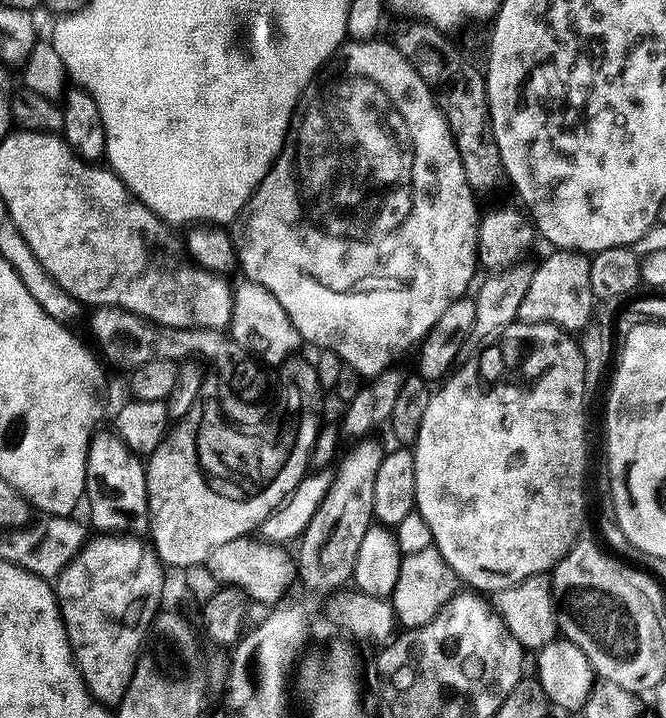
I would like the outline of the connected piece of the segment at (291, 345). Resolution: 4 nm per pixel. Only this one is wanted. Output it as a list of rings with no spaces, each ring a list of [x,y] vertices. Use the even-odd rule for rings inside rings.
[[[247,278],[241,281],[240,285],[237,283],[232,289],[230,339],[244,349],[245,353],[251,354],[265,365],[283,365],[289,357],[299,353],[296,351],[302,347],[300,331],[292,325],[286,310],[282,310],[278,298],[274,298],[274,294],[266,290],[266,286]]]

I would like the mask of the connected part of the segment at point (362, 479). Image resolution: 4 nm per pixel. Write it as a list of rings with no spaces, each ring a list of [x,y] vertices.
[[[364,438],[353,444],[356,445],[344,457],[339,457],[330,490],[326,498],[322,498],[322,506],[314,510],[314,518],[310,518],[299,538],[300,549],[294,552],[299,583],[304,583],[312,592],[329,594],[351,581],[360,543],[366,530],[374,523],[374,482],[378,466],[382,466],[385,449],[379,448],[372,438]]]

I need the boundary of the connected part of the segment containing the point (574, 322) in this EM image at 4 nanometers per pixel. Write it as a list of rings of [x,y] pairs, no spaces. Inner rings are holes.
[[[552,250],[549,253],[549,256],[540,265],[535,265],[532,277],[529,280],[529,289],[526,290],[522,304],[518,308],[518,317],[525,324],[547,322],[556,325],[558,328],[563,328],[569,334],[579,333],[593,319],[592,304],[594,305],[594,297],[590,286],[591,259],[582,252]]]

